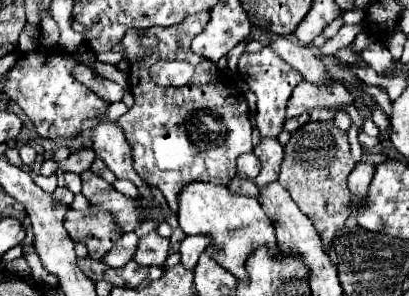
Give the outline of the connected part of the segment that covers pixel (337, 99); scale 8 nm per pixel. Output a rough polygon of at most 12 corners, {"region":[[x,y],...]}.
{"region":[[303,81],[293,89],[285,117],[311,109],[353,105],[343,83],[319,89]]}

